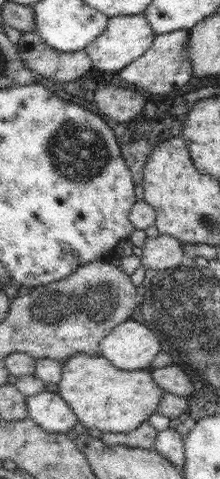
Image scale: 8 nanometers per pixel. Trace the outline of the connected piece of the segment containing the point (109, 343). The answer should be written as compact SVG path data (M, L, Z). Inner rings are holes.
M132 319L115 326L100 342L101 355L120 370L146 369L162 349L160 338Z

